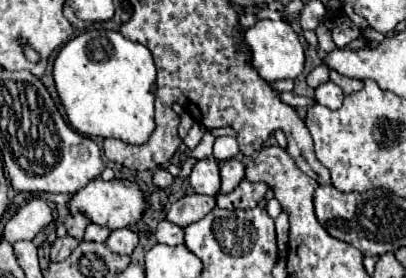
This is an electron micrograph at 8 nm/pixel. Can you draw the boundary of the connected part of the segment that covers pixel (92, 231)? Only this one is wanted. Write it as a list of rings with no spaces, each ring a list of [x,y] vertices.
[[[89,224],[87,230],[85,230],[85,240],[91,240],[91,242],[107,242],[111,230],[105,228],[105,226],[99,226],[99,224]]]

